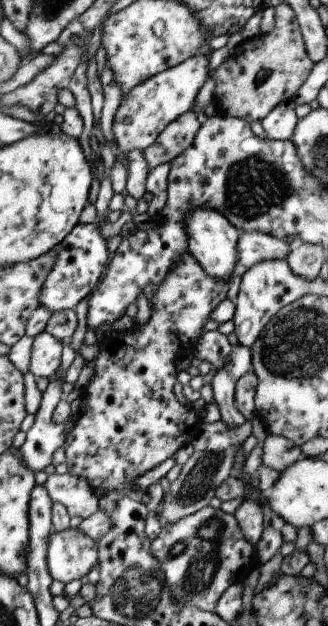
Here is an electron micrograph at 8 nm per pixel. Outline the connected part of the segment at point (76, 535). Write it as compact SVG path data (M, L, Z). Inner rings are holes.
M76 528L48 536L46 565L52 580L63 584L80 579L98 561L97 545Z

